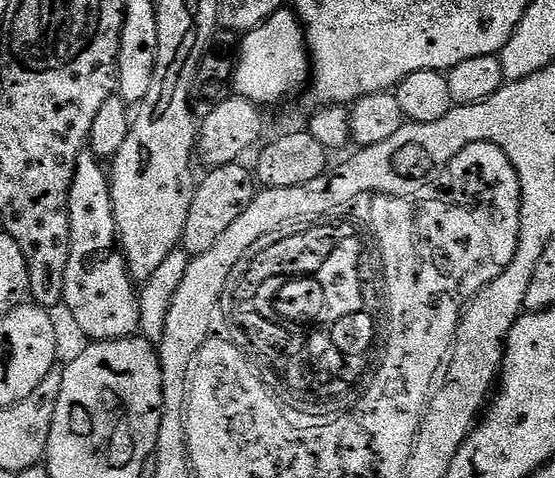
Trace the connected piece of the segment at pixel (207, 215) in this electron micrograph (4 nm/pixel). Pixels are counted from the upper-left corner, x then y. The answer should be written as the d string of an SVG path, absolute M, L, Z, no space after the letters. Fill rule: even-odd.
M239 162L217 166L208 169L206 173L203 183L194 187L189 204L189 220L185 220L181 249L190 256L209 252L209 248L213 248L219 237L237 221L237 216L241 216L241 212L253 204L257 193L254 173L248 167L246 170Z

